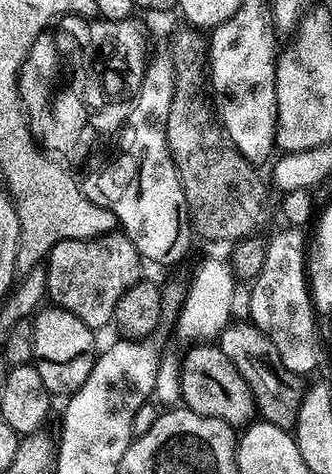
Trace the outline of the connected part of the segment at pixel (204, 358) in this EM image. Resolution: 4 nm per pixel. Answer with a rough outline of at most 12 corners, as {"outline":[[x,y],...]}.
{"outline":[[217,345],[181,356],[181,402],[235,429],[255,418],[244,377]]}

